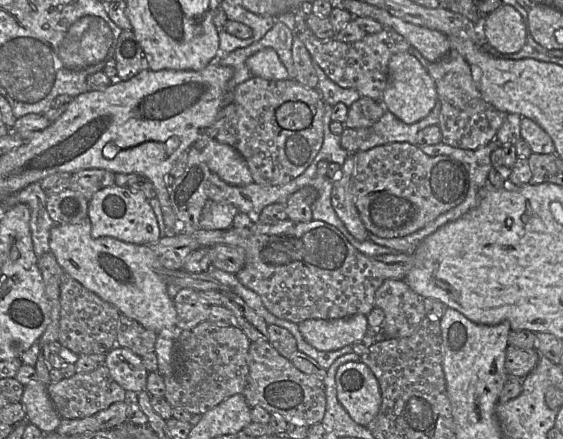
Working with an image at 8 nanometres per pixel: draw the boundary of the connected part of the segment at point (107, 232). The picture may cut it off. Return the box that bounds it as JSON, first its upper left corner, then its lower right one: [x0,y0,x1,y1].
[88,185,161,245]

